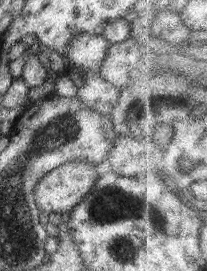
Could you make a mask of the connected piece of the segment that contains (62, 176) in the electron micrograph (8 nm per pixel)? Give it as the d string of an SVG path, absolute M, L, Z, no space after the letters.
M71 161L62 164L35 184L35 203L41 212L48 214L71 212L99 177L95 163Z

